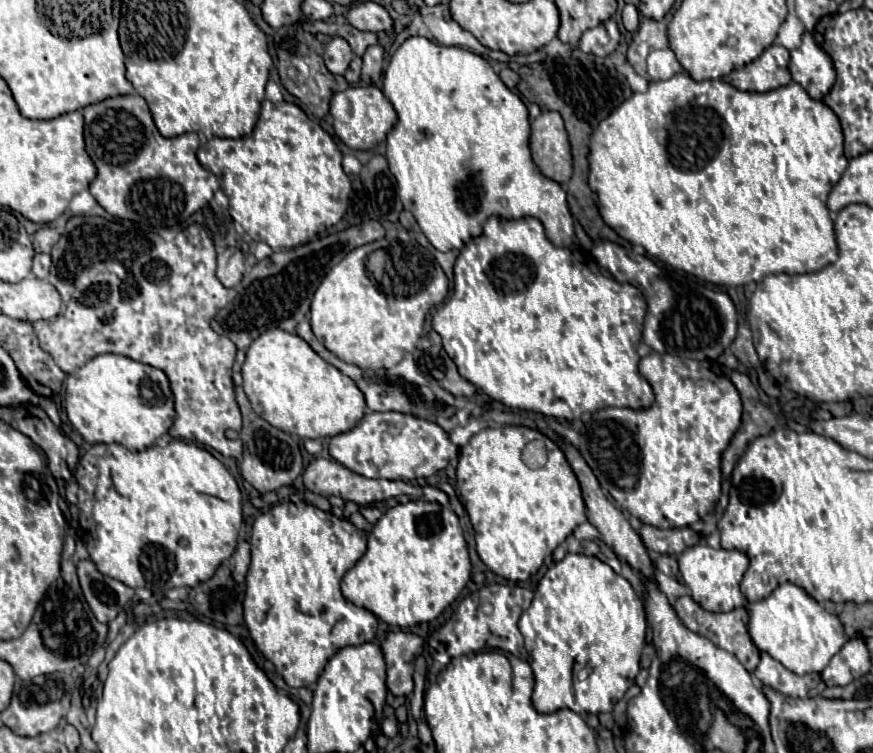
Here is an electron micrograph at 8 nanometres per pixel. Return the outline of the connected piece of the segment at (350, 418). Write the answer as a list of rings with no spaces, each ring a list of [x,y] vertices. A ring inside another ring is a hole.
[[[268,330],[266,334],[260,334],[246,350],[246,362],[241,373],[242,388],[252,404],[252,410],[286,434],[298,434],[300,438],[328,438],[352,430],[364,418],[366,402],[356,382],[324,362],[302,338],[298,338],[298,334],[288,334],[284,330]]]

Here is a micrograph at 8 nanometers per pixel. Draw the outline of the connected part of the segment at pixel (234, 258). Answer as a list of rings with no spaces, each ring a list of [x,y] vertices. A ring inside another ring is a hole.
[[[226,248],[218,256],[218,268],[216,268],[216,276],[222,282],[222,286],[226,288],[238,286],[238,282],[242,280],[242,272],[244,272],[242,252],[238,248]]]

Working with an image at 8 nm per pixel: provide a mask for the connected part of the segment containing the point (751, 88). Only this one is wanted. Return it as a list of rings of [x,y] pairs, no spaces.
[[[772,44],[760,58],[746,64],[742,70],[734,70],[724,78],[728,84],[746,92],[768,92],[790,84],[790,52]]]

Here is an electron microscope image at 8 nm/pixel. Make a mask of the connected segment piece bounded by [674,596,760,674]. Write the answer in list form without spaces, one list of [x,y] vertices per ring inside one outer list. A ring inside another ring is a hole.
[[[680,596],[674,604],[674,610],[678,614],[678,618],[682,620],[682,624],[686,628],[690,628],[692,632],[700,634],[700,636],[706,636],[708,640],[712,640],[718,648],[722,650],[728,650],[730,654],[734,654],[742,666],[752,674],[760,662],[760,650],[754,646],[750,634],[748,634],[748,610],[746,608],[734,608],[730,612],[722,612],[722,614],[716,614],[716,612],[708,612],[708,610],[702,610],[690,596]]]

